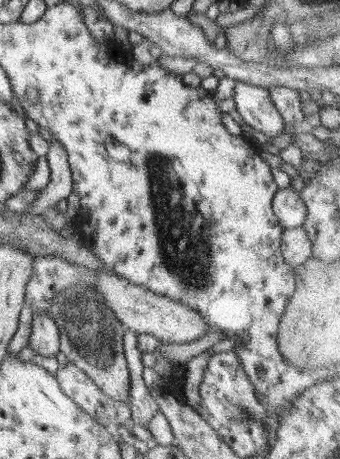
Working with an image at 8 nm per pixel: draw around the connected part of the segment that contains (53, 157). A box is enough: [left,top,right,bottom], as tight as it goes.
[21,135,72,215]

